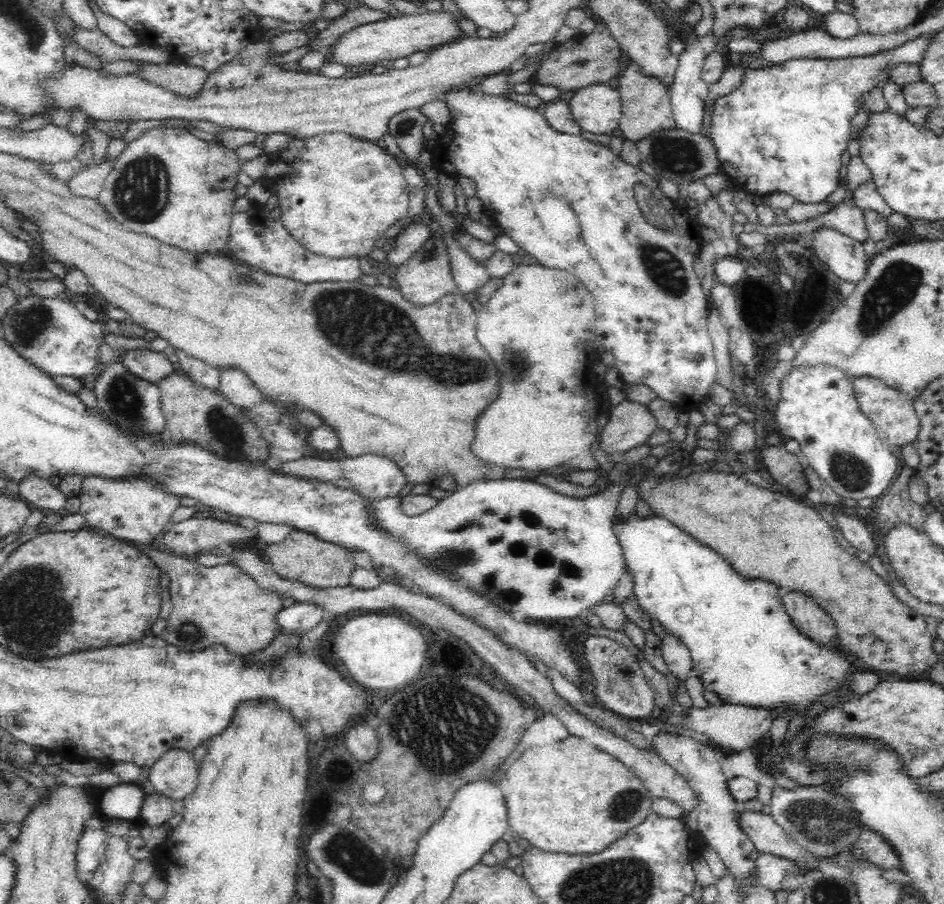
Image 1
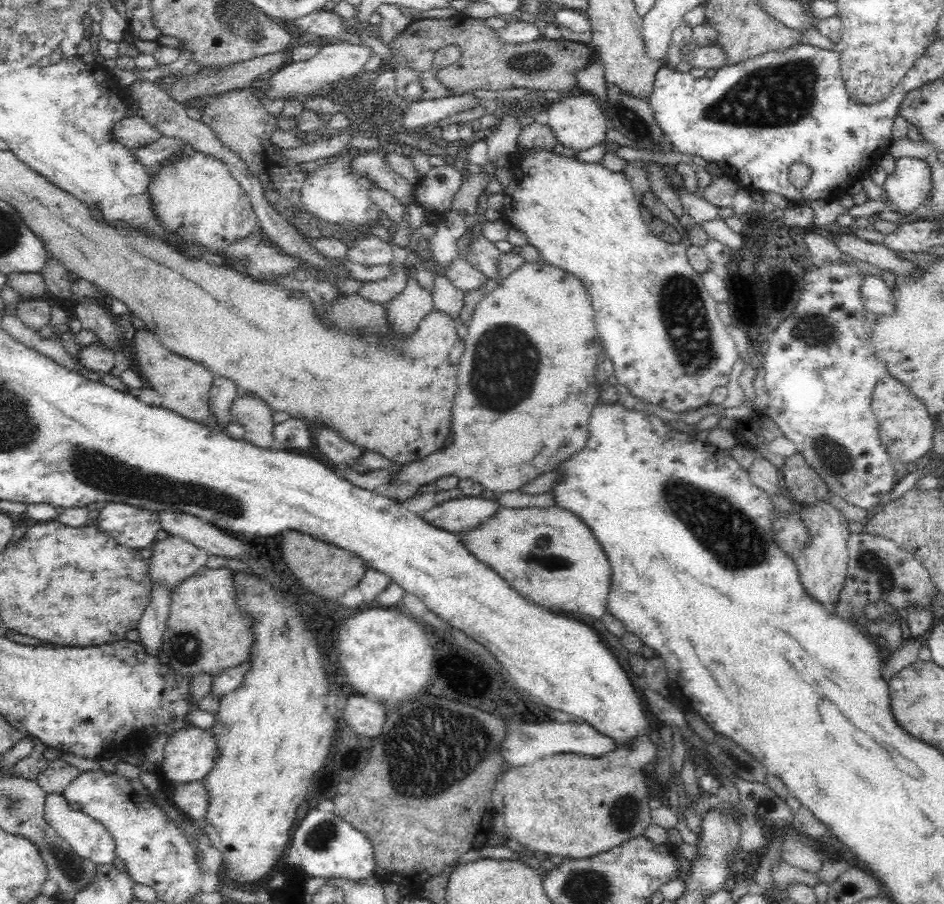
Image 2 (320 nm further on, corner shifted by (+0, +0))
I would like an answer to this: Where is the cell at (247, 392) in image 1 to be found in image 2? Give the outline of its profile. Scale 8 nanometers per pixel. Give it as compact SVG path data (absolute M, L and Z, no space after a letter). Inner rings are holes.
M240 393L232 403L233 420L238 421L246 429L244 440L262 449L274 450L276 448L276 444L273 441L275 425L272 413L263 399L256 396L250 397L248 393Z

